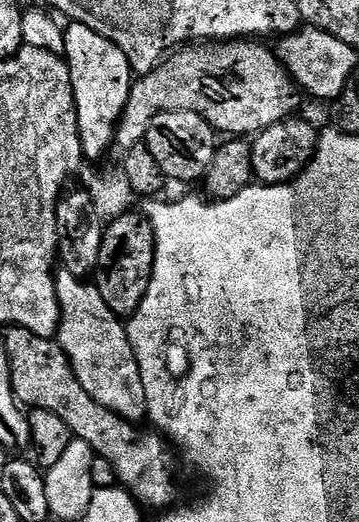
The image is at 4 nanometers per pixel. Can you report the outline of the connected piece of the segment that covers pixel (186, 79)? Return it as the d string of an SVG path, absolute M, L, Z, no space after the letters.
M215 40L210 44L188 44L167 55L148 74L138 75L131 83L128 103L119 118L110 153L122 160L137 144L145 141L153 116L161 112L197 112L223 136L254 136L273 124L300 113L304 95L293 76L279 61L278 53L259 40Z

